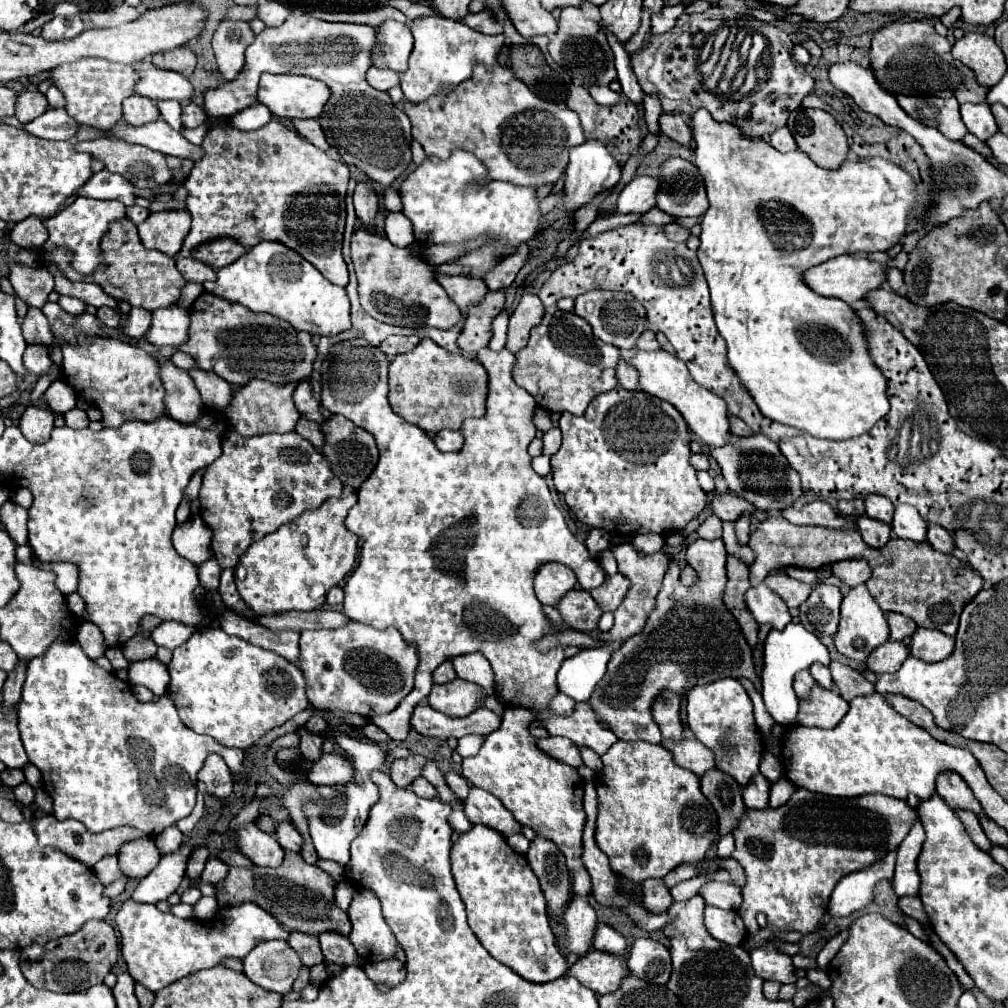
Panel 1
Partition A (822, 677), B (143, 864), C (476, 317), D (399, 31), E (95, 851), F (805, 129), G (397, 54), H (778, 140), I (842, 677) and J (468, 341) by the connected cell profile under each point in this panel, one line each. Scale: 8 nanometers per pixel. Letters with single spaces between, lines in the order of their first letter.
A
B
C J
D G
E
F
H
I

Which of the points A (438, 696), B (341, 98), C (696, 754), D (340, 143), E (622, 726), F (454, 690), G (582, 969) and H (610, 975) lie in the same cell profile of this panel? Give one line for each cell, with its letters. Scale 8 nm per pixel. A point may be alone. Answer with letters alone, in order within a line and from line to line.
A F
B D
C
E
G H

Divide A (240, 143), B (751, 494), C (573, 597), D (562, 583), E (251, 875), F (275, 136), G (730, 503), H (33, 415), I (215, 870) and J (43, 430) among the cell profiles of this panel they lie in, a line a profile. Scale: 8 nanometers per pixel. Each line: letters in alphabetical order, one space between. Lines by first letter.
A F
B
C
D
E
G
H J
I

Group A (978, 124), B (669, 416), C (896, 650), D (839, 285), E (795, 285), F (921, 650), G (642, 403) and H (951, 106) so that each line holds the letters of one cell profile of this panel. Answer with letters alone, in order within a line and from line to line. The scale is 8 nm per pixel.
A
B G
C
D
E
F
H

